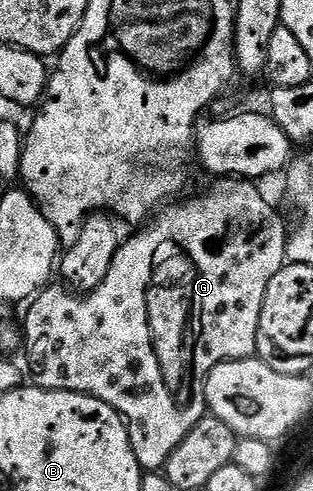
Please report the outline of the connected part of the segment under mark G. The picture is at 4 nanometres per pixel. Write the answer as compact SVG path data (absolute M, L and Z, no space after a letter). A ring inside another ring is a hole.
M220 178L214 183L216 186L212 190L207 190L204 194L199 194L196 198L184 197L182 200L172 201L170 204L164 205L162 209L154 215L153 220L148 221L142 228L136 229L132 233L129 241L120 248L117 256L113 256L113 264L109 264L109 276L105 276L105 280L101 280L101 284L96 290L87 293L72 292L70 289L64 288L62 285L56 284L48 285L46 288L40 290L35 294L33 301L27 307L27 319L23 322L21 327L22 337L25 339L25 348L27 344L27 362L29 367L29 378L32 383L46 390L68 390L69 392L77 392L78 394L88 394L102 402L108 402L115 411L122 416L123 421L127 424L127 431L129 432L129 440L133 448L133 456L137 456L139 467L144 472L159 472L164 469L169 460L169 456L173 456L173 452L177 449L177 444L181 444L181 440L185 440L185 436L189 436L189 432L193 432L193 428L197 428L197 424L205 417L208 417L209 411L207 409L207 397L205 396L205 388L207 387L207 377L209 372L213 372L213 368L217 368L217 364L222 362L231 362L234 358L249 358L255 354L255 345L257 344L257 328L261 320L261 304L265 300L265 292L269 288L269 280L273 280L273 276L277 276L277 272L281 272L283 266L288 265L287 260L287 235L289 233L288 223L283 223L283 218L277 211L271 207L271 202L258 190L254 181L245 178Z

